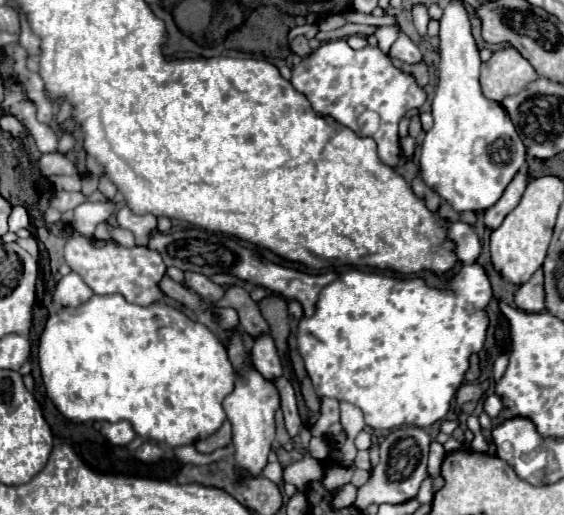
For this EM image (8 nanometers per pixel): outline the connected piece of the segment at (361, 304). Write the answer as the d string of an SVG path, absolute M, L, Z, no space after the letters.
M450 223L448 237L456 241L460 267L448 287L432 289L422 279L390 279L386 275L352 269L322 289L314 317L302 317L298 325L298 351L320 397L348 401L362 409L372 429L396 429L402 425L430 427L446 417L456 389L464 381L468 359L484 345L488 319L484 307L492 299L492 287L484 269L476 263L480 239L472 225Z

